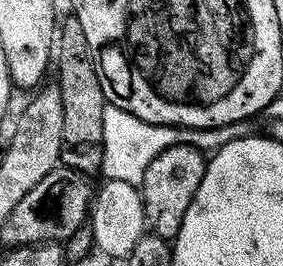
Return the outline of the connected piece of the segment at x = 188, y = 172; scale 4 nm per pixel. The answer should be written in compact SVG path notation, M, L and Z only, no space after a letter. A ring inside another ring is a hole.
M186 143L162 150L162 154L158 154L158 158L146 166L144 181L138 186L140 195L144 197L144 218L147 227L163 240L175 241L182 218L186 210L190 210L190 202L204 177L205 163L205 153Z

